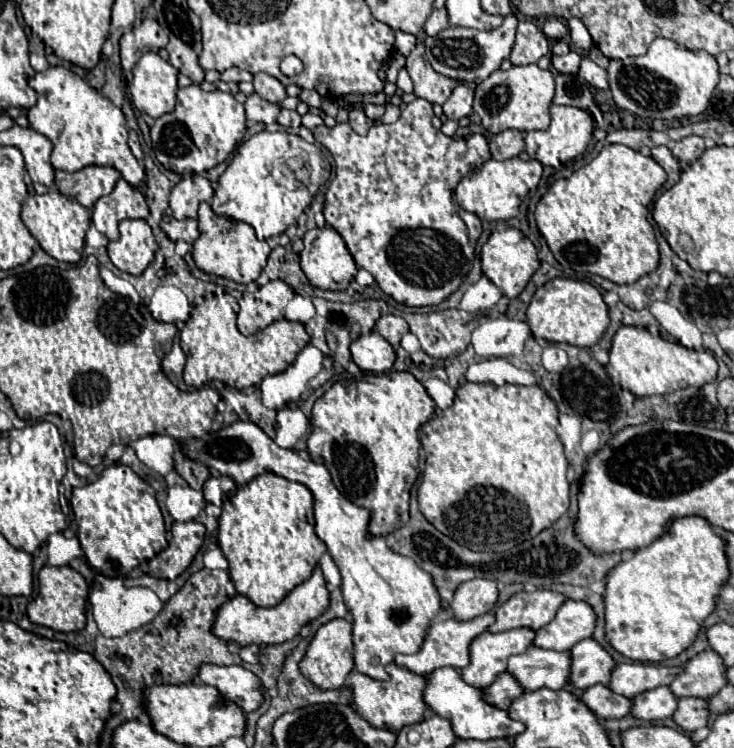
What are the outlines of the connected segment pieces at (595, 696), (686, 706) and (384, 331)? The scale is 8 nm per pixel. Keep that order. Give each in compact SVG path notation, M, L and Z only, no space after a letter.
M595 684L587 688L579 700L583 700L583 704L587 704L587 708L591 708L591 712L595 712L595 716L599 716L601 720L619 720L627 716L631 708L631 702L625 696L611 692L605 684Z
M679 698L673 720L681 730L693 732L697 728L703 728L703 726L707 726L707 718L709 718L707 700L703 700L703 698Z
M383 314L383 316L377 320L375 328L377 328L377 332L379 332L393 348L397 348L399 342L401 342L401 336L403 336L405 332L409 332L407 322L405 322L401 316L393 316L393 314Z

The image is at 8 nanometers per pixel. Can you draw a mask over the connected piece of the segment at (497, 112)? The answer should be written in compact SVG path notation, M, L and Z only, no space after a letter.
M537 64L513 66L509 70L495 70L489 78L481 80L475 88L473 112L481 118L481 124L491 134L499 134L507 128L529 132L545 130L549 126L549 106L555 94L555 80L549 70L541 70Z

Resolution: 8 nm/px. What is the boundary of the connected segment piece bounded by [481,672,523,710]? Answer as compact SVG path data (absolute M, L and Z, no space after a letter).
M501 672L499 676L495 676L493 684L483 688L481 692L483 692L483 700L487 700L487 704L495 704L495 708L507 710L511 700L523 694L523 688L517 684L517 680L511 674Z

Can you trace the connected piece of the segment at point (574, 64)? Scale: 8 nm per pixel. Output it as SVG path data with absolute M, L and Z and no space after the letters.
M569 52L565 56L553 56L553 66L561 74L577 74L579 64L581 64L581 56L577 52Z

